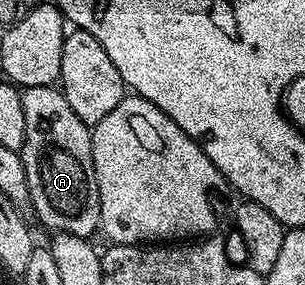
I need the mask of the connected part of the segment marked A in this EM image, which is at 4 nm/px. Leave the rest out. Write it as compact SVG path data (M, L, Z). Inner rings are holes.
M36 86L35 88L21 89L22 101L24 102L24 122L26 123L24 130L24 146L22 147L22 161L24 162L24 170L28 174L28 190L30 191L29 203L34 204L34 212L50 227L54 232L67 232L73 236L93 237L93 232L97 233L100 228L100 194L96 190L96 170L92 166L92 142L90 141L91 129L80 118L76 118L76 114L72 110L72 106L68 106L68 102L64 98L64 94L54 86Z

